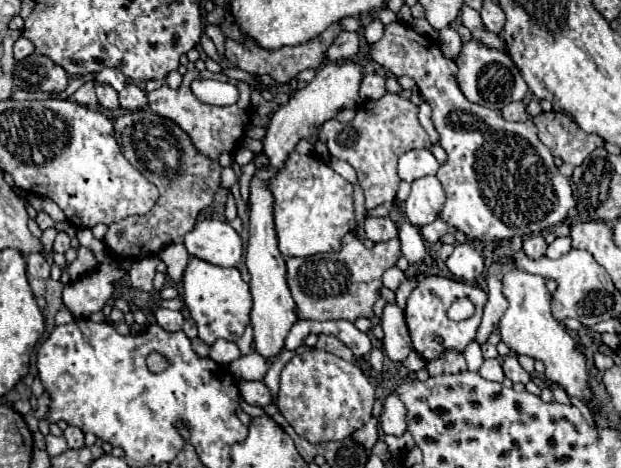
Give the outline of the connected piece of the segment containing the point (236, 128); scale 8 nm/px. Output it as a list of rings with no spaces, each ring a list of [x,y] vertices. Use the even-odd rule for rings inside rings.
[[[187,71],[183,75],[183,83],[179,89],[171,89],[167,85],[155,89],[149,93],[149,109],[161,117],[167,117],[171,121],[175,121],[189,137],[191,141],[195,143],[195,149],[203,155],[207,155],[209,159],[217,161],[221,153],[233,153],[241,141],[241,137],[245,135],[245,127],[249,125],[249,119],[251,119],[251,111],[249,105],[251,105],[251,93],[253,89],[247,85],[247,83],[241,83],[241,81],[235,81],[235,79],[229,79],[227,75],[223,73],[211,73],[211,71]],[[193,79],[217,79],[217,81],[227,81],[227,83],[233,83],[237,89],[239,89],[239,101],[235,105],[229,105],[229,107],[213,107],[213,105],[205,105],[201,103],[189,89],[191,81]]]

